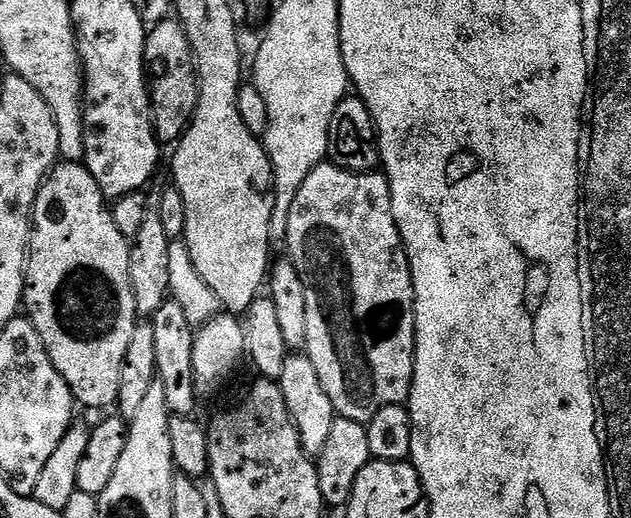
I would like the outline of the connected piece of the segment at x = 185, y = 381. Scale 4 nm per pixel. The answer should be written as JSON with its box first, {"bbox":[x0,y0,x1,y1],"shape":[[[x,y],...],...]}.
{"bbox":[152,297,199,415],"shape":[[[172,297],[152,315],[155,329],[155,365],[157,379],[163,381],[163,397],[167,397],[167,409],[170,415],[193,415],[196,412],[199,392],[195,381],[195,341],[197,336],[191,321],[187,321],[179,301]]]}

